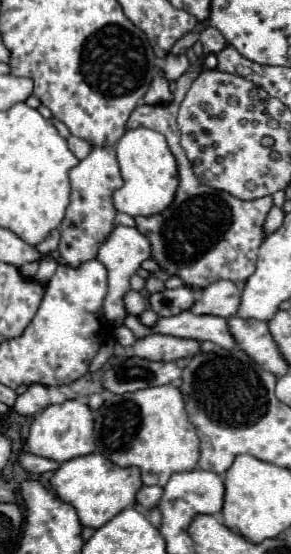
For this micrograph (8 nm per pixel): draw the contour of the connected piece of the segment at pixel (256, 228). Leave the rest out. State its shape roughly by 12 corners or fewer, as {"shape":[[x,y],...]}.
{"shape":[[141,104],[127,128],[167,138],[175,200],[137,216],[151,258],[195,290],[255,272],[271,196],[247,202],[195,178],[171,104]]}

